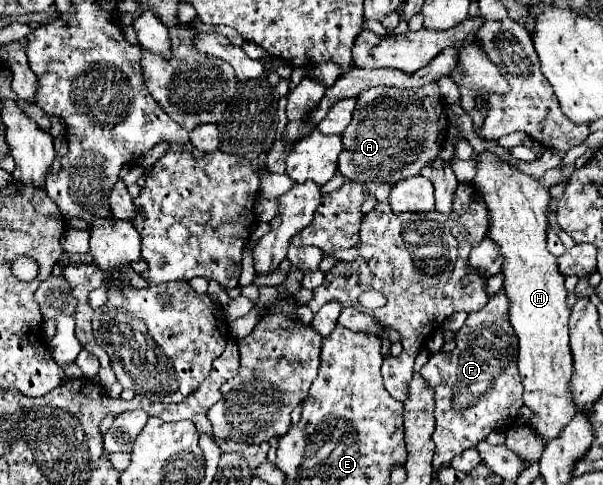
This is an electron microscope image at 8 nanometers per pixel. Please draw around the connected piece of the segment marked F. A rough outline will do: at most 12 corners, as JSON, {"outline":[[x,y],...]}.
{"outline":[[501,288],[452,352],[434,390],[434,466],[508,430],[522,408],[518,336]]}

